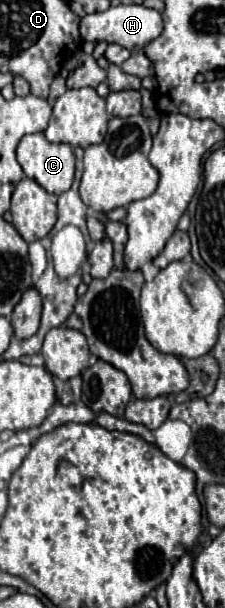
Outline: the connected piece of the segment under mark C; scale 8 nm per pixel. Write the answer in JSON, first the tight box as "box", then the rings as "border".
{"box":[18,133,74,195],"border":[[[44,133],[24,135],[18,143],[18,163],[24,175],[36,179],[48,193],[60,195],[74,181],[74,153],[66,143],[50,143]]]}

